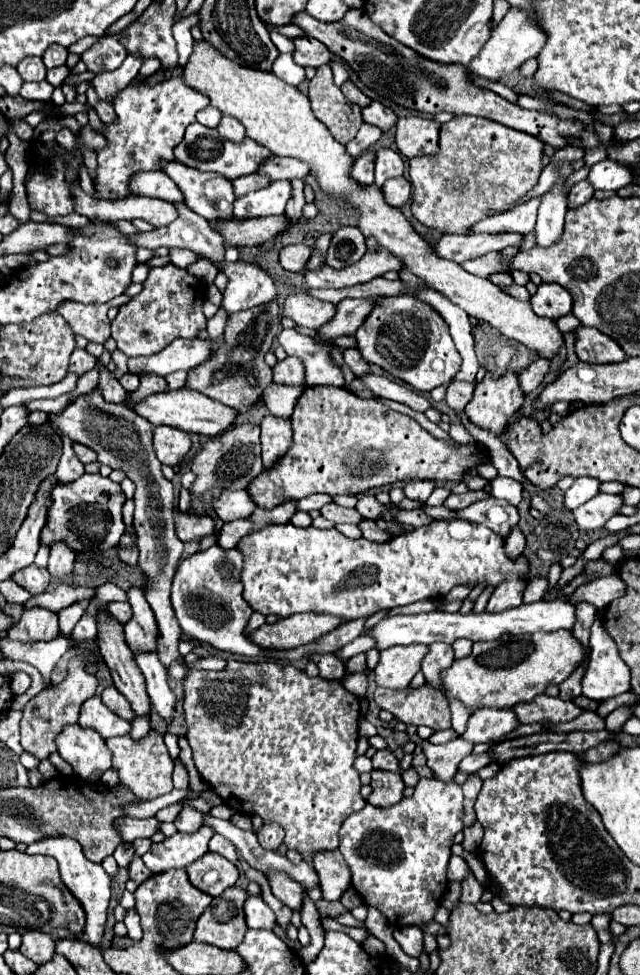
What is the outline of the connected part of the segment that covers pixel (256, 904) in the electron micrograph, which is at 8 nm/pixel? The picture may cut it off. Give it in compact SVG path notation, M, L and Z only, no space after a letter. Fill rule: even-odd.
M248 895L244 903L244 913L248 927L252 929L272 929L276 923L272 909L262 901L260 895Z

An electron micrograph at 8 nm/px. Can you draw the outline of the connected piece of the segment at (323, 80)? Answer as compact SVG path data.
M320 65L316 69L316 75L310 81L310 91L308 91L312 111L314 115L324 121L324 125L330 129L336 141L348 143L352 137L356 137L360 125L362 125L362 115L360 107L346 101L342 91L334 85L334 75L332 75L332 65Z

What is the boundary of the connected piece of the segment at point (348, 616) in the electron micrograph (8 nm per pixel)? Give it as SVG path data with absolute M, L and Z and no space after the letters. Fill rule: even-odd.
M464 519L432 521L430 525L418 527L412 533L390 537L386 543L368 541L364 537L350 539L338 529L316 529L312 525L296 527L286 523L252 531L250 535L242 537L238 547L244 551L244 599L254 611L264 615L274 613L280 617L290 617L294 613L320 613L340 617L346 623L370 617L378 613L378 609L392 609L420 599L442 599L458 585L498 587L504 581L526 581L530 573L530 563L524 555L518 555L516 559L506 555L506 539L502 535Z

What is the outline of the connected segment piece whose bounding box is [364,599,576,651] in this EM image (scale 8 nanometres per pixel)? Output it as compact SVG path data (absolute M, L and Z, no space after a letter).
M554 599L554 601L536 601L536 603L522 603L518 609L508 609L506 613L448 613L448 611L432 611L432 613L420 613L420 615L392 615L376 623L372 629L364 631L376 641L376 649L382 651L392 645L410 645L410 643L422 643L430 645L434 641L442 643L454 643L460 637L466 637L470 641L494 641L502 637L504 633L510 635L522 635L522 633L536 633L536 631L572 631L576 625L576 607Z

